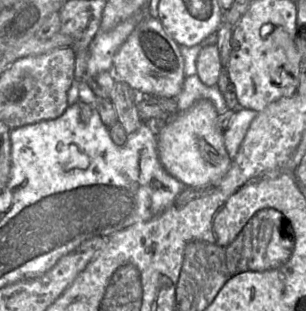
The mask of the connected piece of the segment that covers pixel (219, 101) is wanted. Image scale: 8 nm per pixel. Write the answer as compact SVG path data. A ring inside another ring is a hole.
M197 74L185 77L182 90L175 99L178 112L188 110L194 103L201 99L210 100L218 115L228 110L224 95L219 91L217 85L206 86L201 82Z

